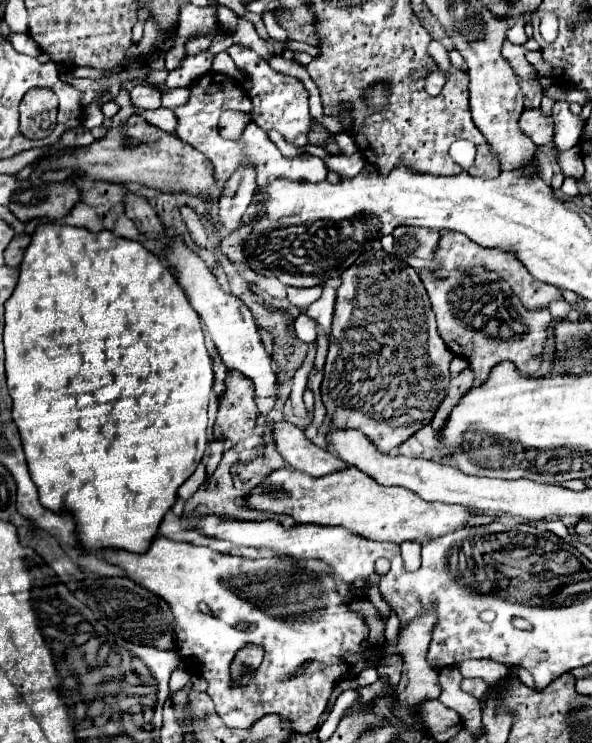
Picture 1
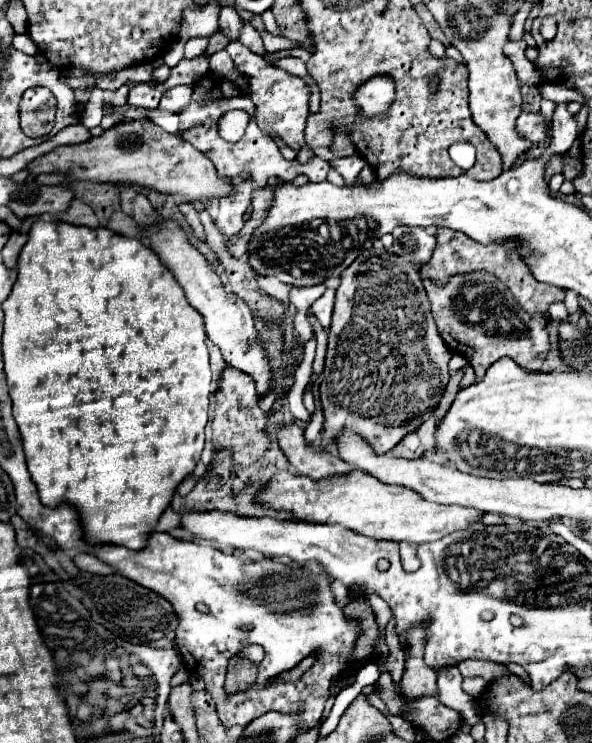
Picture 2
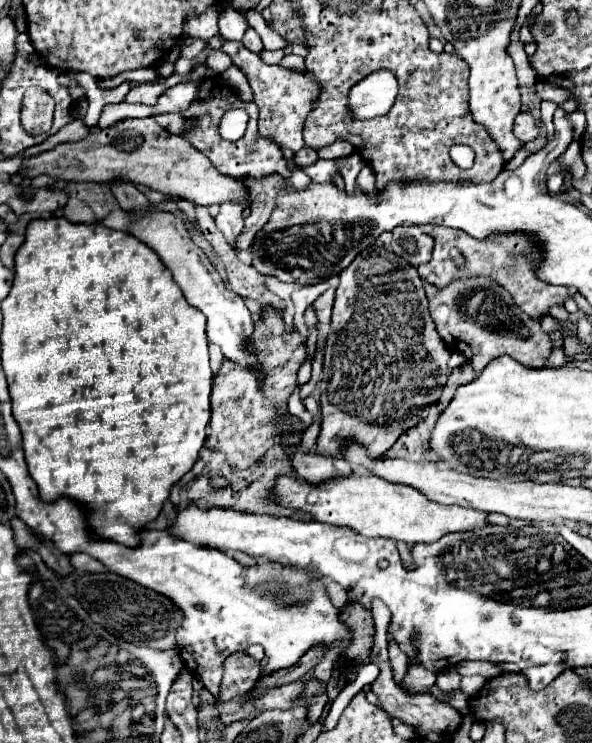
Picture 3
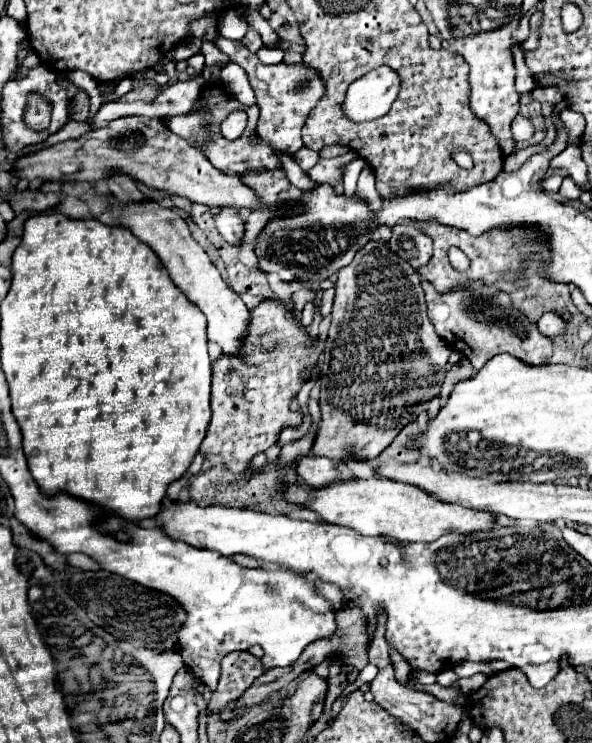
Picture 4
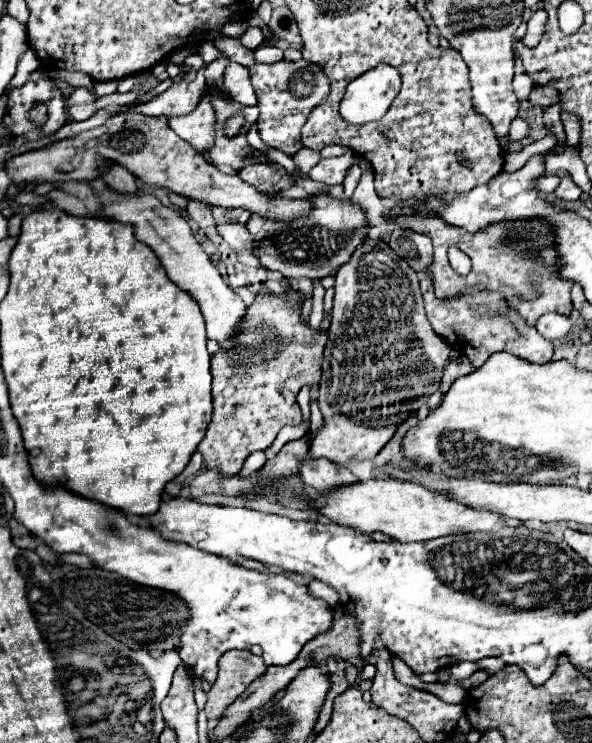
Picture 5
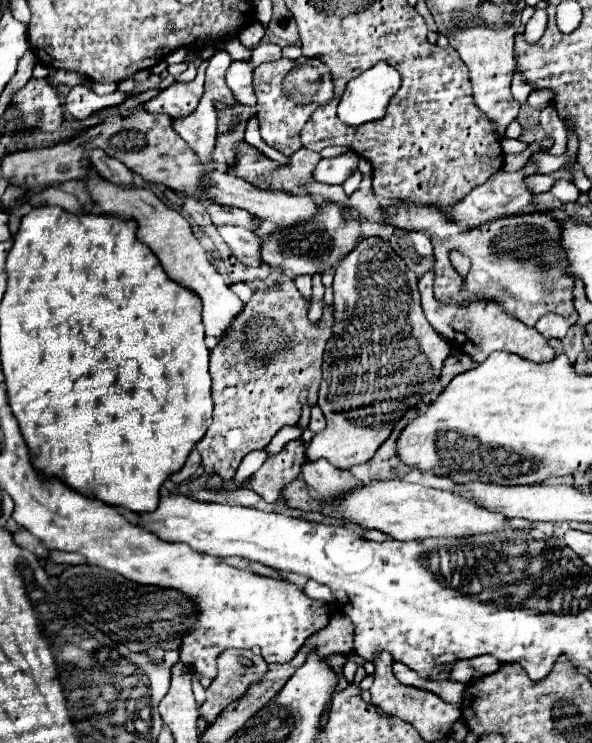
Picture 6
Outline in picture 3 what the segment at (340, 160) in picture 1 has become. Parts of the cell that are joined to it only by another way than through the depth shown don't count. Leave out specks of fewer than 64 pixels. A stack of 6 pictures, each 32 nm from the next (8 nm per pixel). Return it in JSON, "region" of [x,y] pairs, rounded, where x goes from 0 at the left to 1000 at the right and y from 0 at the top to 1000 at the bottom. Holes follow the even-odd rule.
{"region":[[[598,207],[588,215],[581,215],[581,221],[574,221],[574,231],[578,231],[578,240],[584,245],[584,258],[601,256],[601,240],[605,240],[608,229],[615,226],[615,221],[618,218],[608,213],[608,207]]]}

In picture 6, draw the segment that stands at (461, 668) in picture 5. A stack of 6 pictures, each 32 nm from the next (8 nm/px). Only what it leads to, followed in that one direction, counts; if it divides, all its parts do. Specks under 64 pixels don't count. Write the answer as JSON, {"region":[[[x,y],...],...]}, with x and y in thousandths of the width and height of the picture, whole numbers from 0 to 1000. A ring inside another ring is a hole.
{"region":[[[774,891],[767,899],[764,899],[764,915],[770,918],[794,918],[794,913],[801,910],[801,902],[794,894],[787,891]]]}

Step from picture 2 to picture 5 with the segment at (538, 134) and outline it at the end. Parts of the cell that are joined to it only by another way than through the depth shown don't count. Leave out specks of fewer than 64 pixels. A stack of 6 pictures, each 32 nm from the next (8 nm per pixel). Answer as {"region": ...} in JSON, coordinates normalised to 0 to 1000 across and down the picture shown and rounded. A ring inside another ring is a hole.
{"region":[[[872,159],[872,167],[861,170],[861,186],[865,188],[882,188],[892,180],[892,167],[878,159]]]}

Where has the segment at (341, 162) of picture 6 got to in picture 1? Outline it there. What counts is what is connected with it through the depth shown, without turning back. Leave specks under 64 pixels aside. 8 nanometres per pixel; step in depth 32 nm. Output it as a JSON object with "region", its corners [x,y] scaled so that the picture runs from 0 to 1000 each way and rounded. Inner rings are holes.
{"region":[[[351,97],[345,100],[331,113],[345,116],[345,121],[324,121],[324,132],[318,137],[318,143],[307,143],[304,148],[297,148],[294,153],[301,156],[301,172],[297,172],[297,183],[328,197],[331,202],[338,202],[358,221],[361,221],[361,237],[368,242],[385,242],[409,221],[422,218],[432,229],[432,244],[438,253],[448,252],[456,242],[463,240],[490,240],[490,242],[520,242],[520,245],[544,245],[554,234],[554,226],[547,221],[544,213],[534,210],[520,210],[520,213],[497,213],[486,215],[473,207],[473,202],[466,199],[466,194],[453,186],[453,180],[446,175],[439,175],[429,164],[422,164],[409,180],[405,188],[392,191],[392,188],[378,188],[368,180],[368,159],[378,148],[409,148],[416,153],[426,151],[426,137],[419,132],[419,124],[409,121],[409,116],[378,102],[378,100],[361,100]]]}

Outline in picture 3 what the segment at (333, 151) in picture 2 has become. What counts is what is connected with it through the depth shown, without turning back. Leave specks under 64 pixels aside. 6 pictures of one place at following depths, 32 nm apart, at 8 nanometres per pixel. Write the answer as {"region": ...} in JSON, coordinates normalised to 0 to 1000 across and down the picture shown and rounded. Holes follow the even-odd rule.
{"region":[[[568,191],[568,194],[557,194],[544,202],[537,202],[537,210],[541,213],[578,213],[578,210],[588,210],[595,207],[595,197],[588,197],[584,191]]]}

